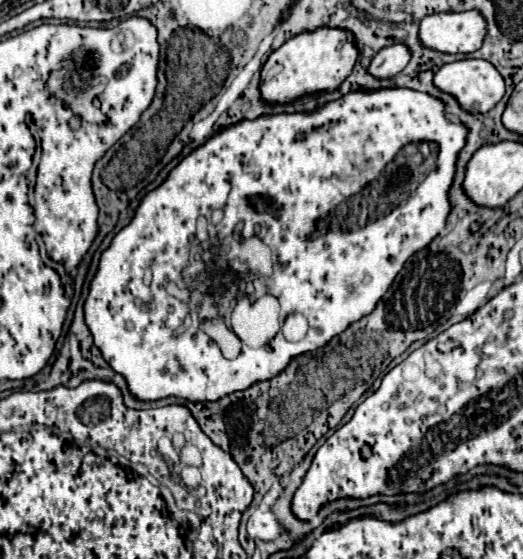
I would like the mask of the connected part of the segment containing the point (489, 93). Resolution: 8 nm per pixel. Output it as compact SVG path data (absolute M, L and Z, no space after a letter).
M460 60L460 62L452 62L452 64L444 64L436 76L434 76L434 86L450 96L456 98L456 102L460 104L462 110L470 112L470 114L484 114L490 112L504 96L506 88L504 88L504 80L502 76L496 72L496 68L486 62L486 60Z

